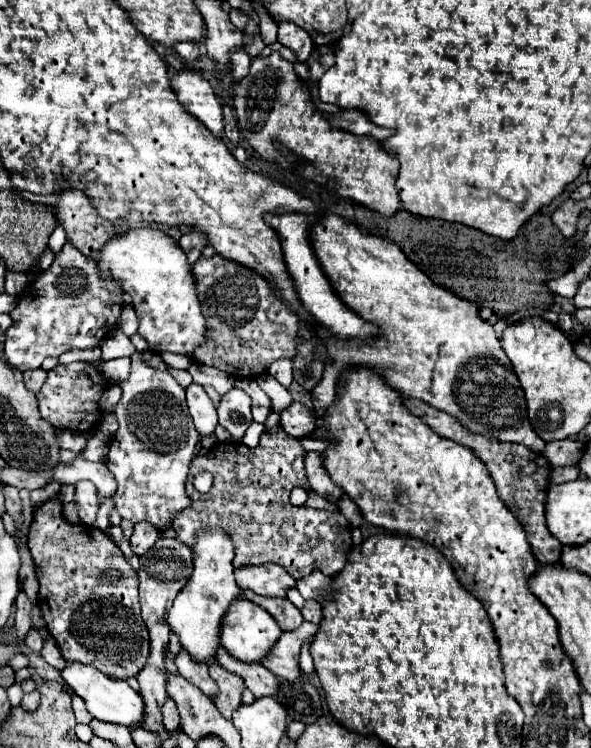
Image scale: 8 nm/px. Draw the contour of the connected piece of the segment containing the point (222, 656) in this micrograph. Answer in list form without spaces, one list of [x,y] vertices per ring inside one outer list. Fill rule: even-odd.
[[[219,647],[219,651],[215,653],[215,661],[223,669],[239,675],[243,679],[245,687],[255,697],[269,697],[279,691],[277,677],[259,663],[239,663],[239,659],[231,659],[231,655],[227,655],[227,651],[223,651],[223,647]]]

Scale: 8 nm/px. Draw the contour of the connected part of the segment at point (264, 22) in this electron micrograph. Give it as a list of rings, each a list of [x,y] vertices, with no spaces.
[[[253,1],[253,7],[255,7],[255,11],[259,13],[259,19],[261,19],[261,37],[263,37],[265,45],[273,45],[277,41],[277,23],[269,17],[269,13],[261,5],[261,1]]]

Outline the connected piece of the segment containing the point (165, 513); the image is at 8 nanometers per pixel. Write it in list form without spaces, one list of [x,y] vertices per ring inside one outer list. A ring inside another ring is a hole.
[[[137,351],[131,363],[131,375],[121,383],[123,395],[115,407],[119,429],[110,445],[106,465],[117,479],[115,509],[131,523],[147,521],[157,531],[173,525],[173,517],[191,507],[185,493],[185,479],[199,433],[191,423],[185,403],[185,389],[169,371],[157,371],[143,361]]]

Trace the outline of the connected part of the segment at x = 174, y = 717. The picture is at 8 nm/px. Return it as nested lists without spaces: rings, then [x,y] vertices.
[[[167,699],[163,705],[163,727],[167,731],[175,731],[179,727],[179,713],[177,713],[177,707],[171,699]]]

